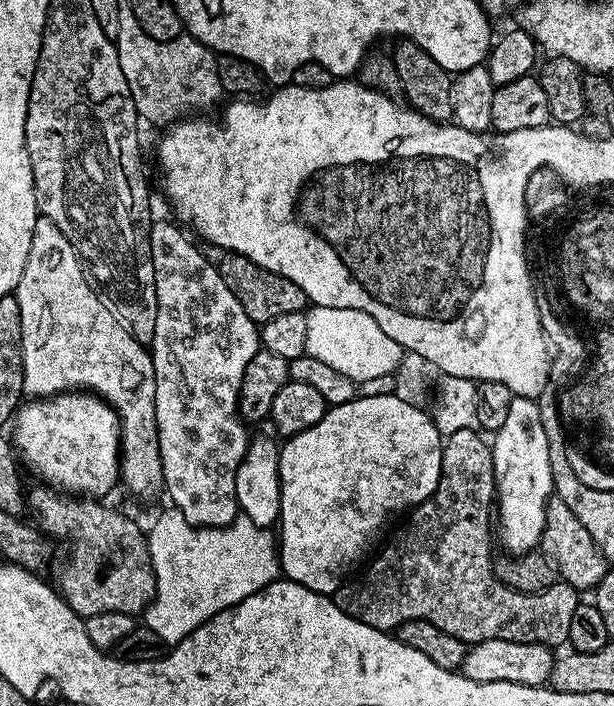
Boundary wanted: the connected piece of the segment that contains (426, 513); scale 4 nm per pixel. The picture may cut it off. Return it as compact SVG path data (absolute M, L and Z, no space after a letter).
M464 429L443 441L442 470L436 493L411 509L404 526L362 576L345 581L334 594L336 605L350 618L380 631L392 632L399 629L402 622L422 620L432 622L440 630L467 644L502 640L563 645L568 639L570 618L582 602L581 597L576 597L579 596L577 589L557 582L545 591L528 595L506 586L494 574L490 510L494 508L496 479L491 443L480 436L484 437L479 431Z

